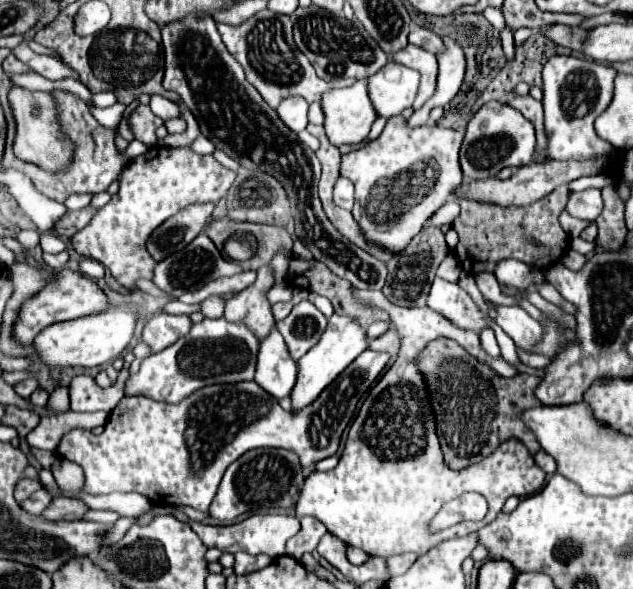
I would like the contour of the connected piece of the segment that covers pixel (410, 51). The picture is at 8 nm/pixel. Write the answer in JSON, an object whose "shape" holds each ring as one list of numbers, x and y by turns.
{"shape":[[408,45,406,49,402,49,402,53,396,53,394,55,394,61,396,63,402,63,410,69,416,69,420,71,422,75,422,81,420,81,420,91,418,91,418,97,414,101,414,111,420,109,424,105,424,101,434,93,436,89,436,75,438,75,438,63,436,63,436,55,422,49,422,47,416,47,416,45]]}

